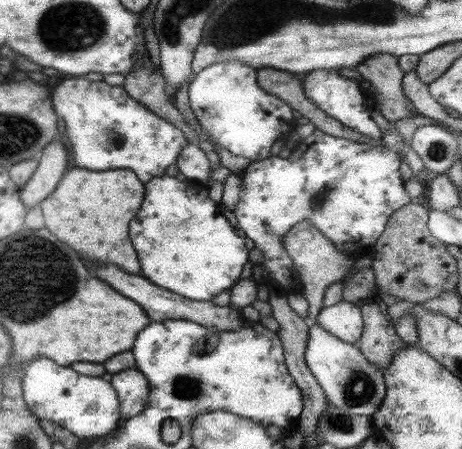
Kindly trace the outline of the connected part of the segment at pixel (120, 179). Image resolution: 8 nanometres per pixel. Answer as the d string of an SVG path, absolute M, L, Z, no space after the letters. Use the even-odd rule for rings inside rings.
M72 167L68 170L62 180L58 182L56 188L40 202L44 226L54 234L60 242L68 244L80 258L94 262L94 264L114 264L122 272L128 274L138 274L140 266L136 260L136 254L132 250L132 244L128 240L128 222L140 208L144 196L144 183L136 180L136 175L130 170L106 170L106 172L88 172L88 170L78 170Z

